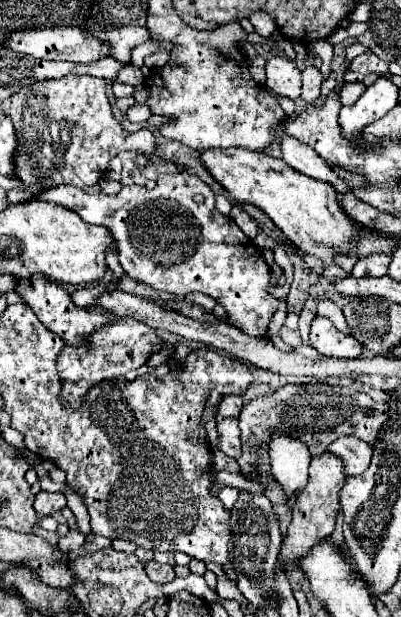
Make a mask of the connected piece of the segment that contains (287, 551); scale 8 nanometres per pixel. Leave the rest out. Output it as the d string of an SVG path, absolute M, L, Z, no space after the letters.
M324 452L316 456L310 464L310 482L302 490L302 496L298 496L298 504L292 508L292 522L288 526L288 536L282 544L282 568L288 562L298 562L304 552L316 544L316 540L328 536L334 530L336 518L340 514L340 490L342 484L346 482L346 472L344 472L344 462L340 456L334 456L330 452Z

